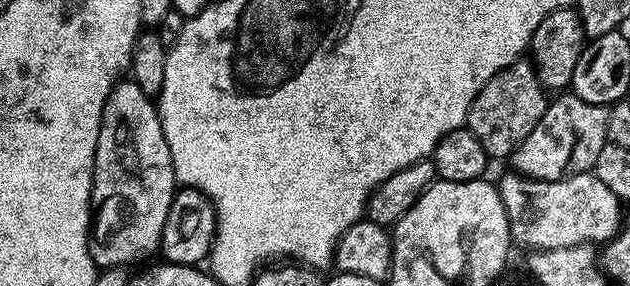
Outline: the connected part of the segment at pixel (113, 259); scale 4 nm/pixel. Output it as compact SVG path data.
M121 78L109 89L109 97L101 111L99 142L93 159L93 202L91 205L91 251L98 269L137 264L161 247L163 226L178 190L171 150L163 134L157 105L131 78Z

